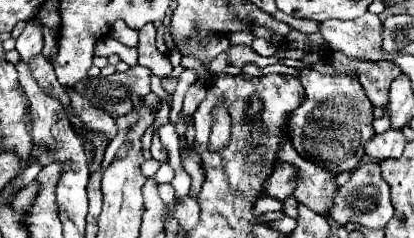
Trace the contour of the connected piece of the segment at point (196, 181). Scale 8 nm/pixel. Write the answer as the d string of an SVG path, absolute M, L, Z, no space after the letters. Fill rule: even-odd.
M180 139L180 157L181 164L184 170L191 176L191 188L190 196L197 199L198 192L202 186L204 180L204 174L202 172L201 159L196 153L190 152L193 144L188 143L187 139Z

